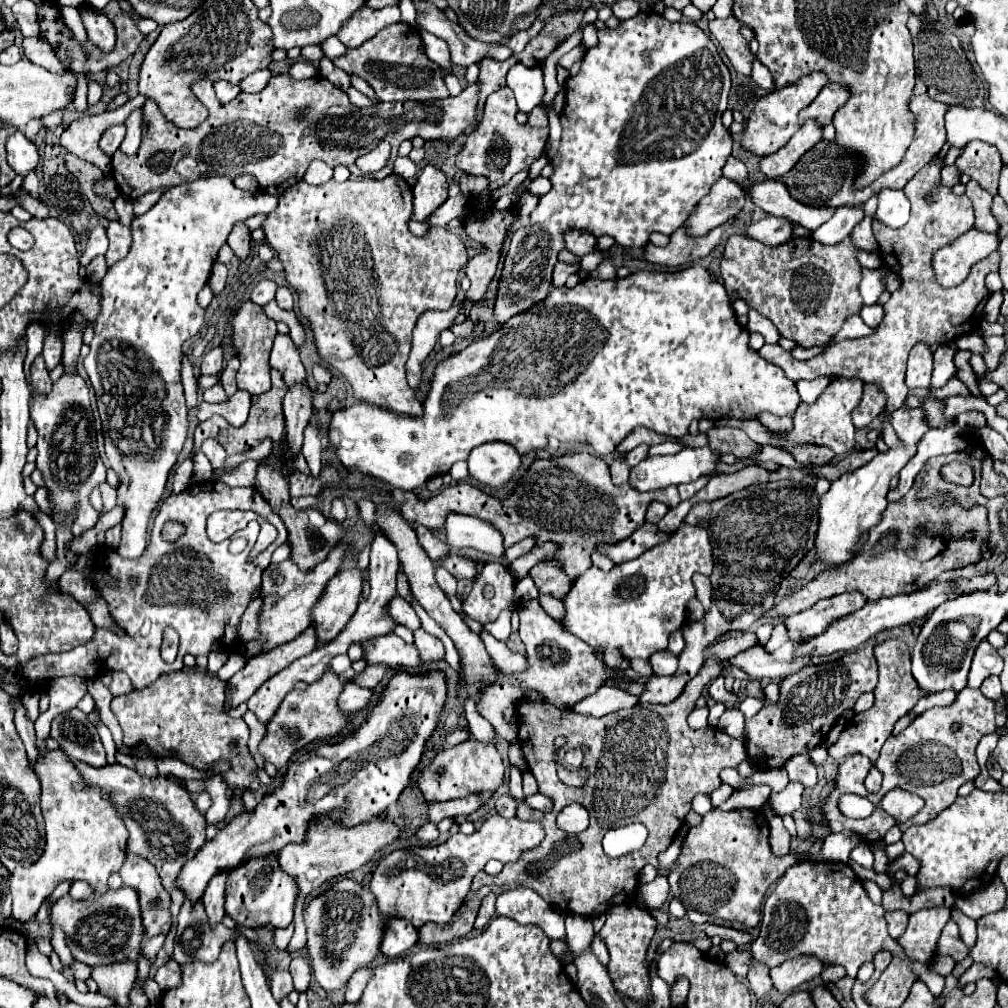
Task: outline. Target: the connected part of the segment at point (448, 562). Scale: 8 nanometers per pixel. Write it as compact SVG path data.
M449 555L441 563L455 579L473 579L477 573L477 563L471 557L461 557L461 555Z

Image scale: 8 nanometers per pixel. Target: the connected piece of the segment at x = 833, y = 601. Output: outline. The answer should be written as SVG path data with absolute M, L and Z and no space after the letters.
M841 593L839 597L823 599L815 603L811 609L783 619L783 625L787 627L787 639L801 641L807 637L815 637L827 625L831 625L831 621L835 621L837 617L855 613L863 605L865 601L863 597L859 597L859 593Z

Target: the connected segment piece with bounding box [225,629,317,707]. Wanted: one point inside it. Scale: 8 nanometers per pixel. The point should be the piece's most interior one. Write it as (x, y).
(244, 683)

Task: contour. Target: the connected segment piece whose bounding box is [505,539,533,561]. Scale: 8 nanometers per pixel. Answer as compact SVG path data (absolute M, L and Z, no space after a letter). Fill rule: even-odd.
M525 539L525 541L521 541L521 543L513 545L513 547L509 547L505 555L507 555L507 559L509 559L509 561L515 561L517 557L521 557L521 555L529 553L529 551L531 551L531 547L533 547L533 539Z

